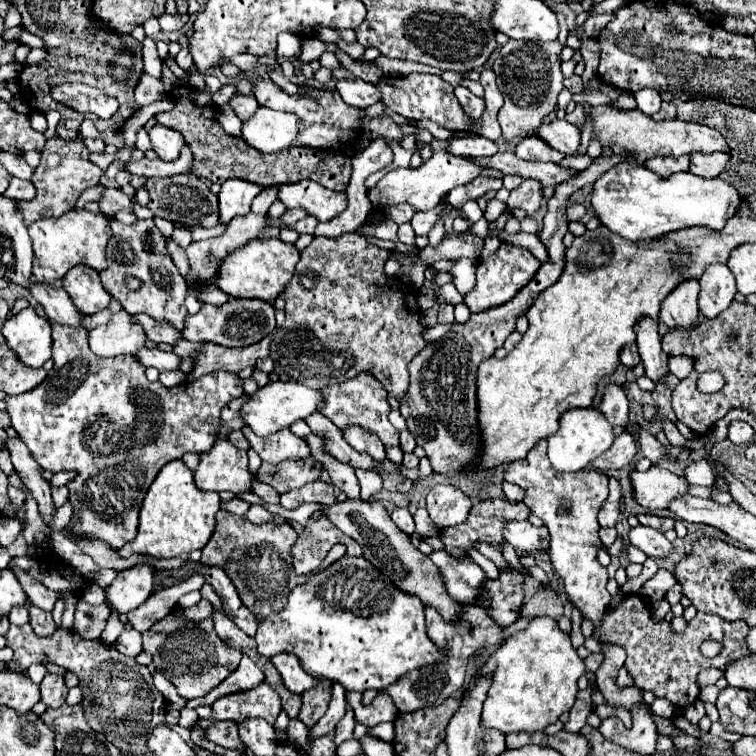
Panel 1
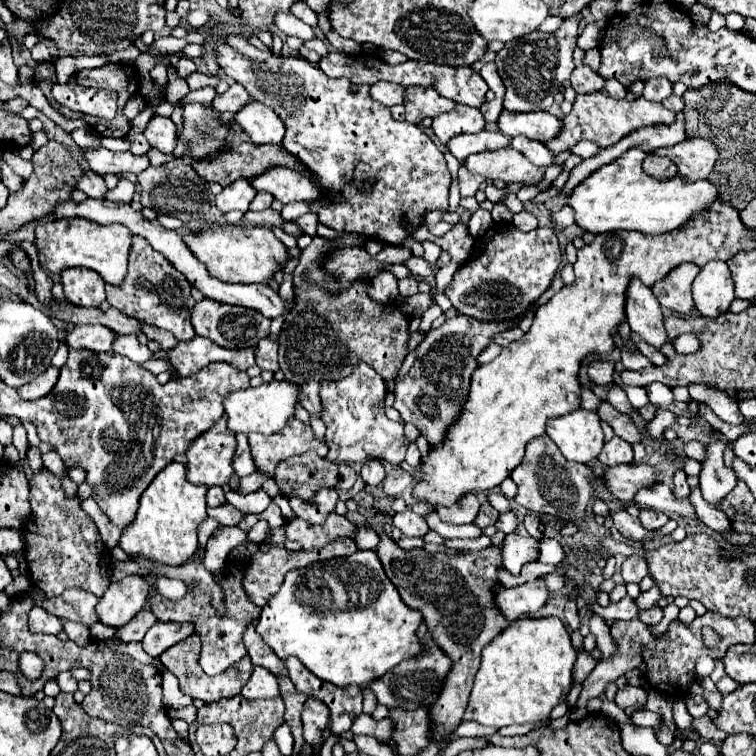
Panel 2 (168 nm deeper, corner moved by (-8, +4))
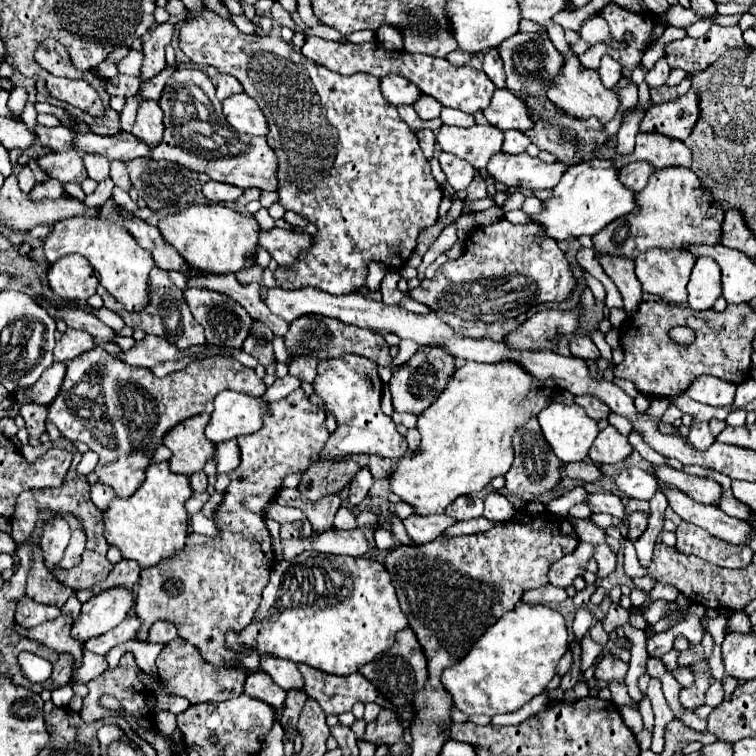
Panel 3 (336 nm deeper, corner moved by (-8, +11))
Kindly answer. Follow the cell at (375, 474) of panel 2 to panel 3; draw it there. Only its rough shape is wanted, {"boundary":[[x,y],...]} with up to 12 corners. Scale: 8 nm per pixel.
{"boundary":[[368,466],[352,478],[348,502],[360,504],[374,484]]}

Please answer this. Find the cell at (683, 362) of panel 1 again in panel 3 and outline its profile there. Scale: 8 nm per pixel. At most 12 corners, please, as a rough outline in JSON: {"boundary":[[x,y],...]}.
{"boundary":[[700,376],[686,394],[708,406],[732,406],[736,384]]}

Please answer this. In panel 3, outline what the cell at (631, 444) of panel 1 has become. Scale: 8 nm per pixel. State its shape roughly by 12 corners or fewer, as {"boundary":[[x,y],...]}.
{"boundary":[[614,426],[594,440],[590,458],[596,464],[626,460],[634,448]]}

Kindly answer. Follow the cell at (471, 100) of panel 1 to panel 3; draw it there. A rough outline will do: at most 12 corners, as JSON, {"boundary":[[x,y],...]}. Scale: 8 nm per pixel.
{"boundary":[[442,108],[440,120],[450,126],[472,126],[472,114]]}

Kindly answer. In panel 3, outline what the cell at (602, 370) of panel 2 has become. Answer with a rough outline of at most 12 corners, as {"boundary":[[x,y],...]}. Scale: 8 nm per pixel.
{"boundary":[[576,334],[570,348],[576,358],[596,362],[600,352],[590,336]]}

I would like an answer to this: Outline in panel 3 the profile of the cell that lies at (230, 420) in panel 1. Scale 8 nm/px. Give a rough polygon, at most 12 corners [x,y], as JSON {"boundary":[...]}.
{"boundary":[[208,414],[184,420],[166,434],[172,472],[188,476],[214,460],[204,436]]}

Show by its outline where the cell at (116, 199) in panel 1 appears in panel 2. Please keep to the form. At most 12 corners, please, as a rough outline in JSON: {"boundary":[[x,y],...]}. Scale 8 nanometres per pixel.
{"boundary":[[86,171],[76,189],[88,197],[102,199],[106,193],[104,179]]}

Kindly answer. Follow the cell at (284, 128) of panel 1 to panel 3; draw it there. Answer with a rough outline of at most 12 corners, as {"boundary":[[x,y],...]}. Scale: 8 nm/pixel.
{"boundary":[[246,92],[222,102],[230,126],[252,136],[268,134],[268,120]]}

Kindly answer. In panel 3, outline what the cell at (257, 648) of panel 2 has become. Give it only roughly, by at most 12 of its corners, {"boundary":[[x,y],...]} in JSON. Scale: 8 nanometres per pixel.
{"boundary":[[264,656],[260,670],[286,692],[304,688],[296,664]]}

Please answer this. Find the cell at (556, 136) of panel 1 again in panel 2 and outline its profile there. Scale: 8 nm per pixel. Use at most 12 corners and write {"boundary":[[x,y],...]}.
{"boundary":[[502,109],[498,129],[536,141],[556,137],[562,121],[544,111]]}

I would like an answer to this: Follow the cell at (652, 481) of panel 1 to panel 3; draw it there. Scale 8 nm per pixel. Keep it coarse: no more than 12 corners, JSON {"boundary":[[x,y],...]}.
{"boundary":[[592,462],[564,464],[564,474],[582,482],[596,482],[604,476]]}

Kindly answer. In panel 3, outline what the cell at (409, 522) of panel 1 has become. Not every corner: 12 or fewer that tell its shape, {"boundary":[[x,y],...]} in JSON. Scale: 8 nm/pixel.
{"boundary":[[446,514],[408,516],[404,528],[416,544],[438,538],[452,520]]}

